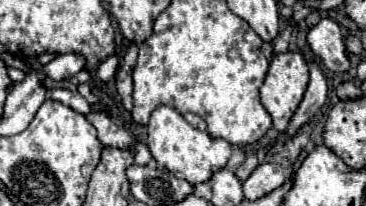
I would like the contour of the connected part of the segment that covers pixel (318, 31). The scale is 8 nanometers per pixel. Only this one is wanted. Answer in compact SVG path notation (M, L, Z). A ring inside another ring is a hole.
M322 19L318 25L314 25L314 29L310 29L308 45L312 47L314 55L320 57L326 69L334 73L346 73L350 69L340 25L332 19Z

